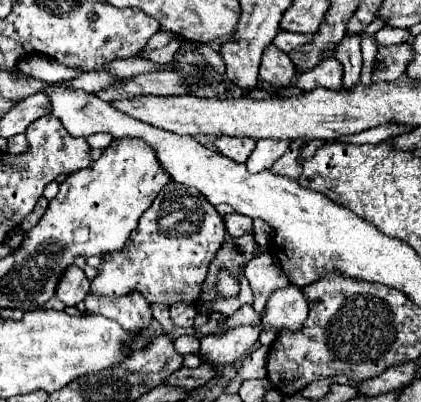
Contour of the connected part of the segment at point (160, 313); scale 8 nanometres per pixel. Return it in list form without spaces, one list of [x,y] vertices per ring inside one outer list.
[[[151,304],[151,312],[153,312],[153,318],[161,322],[161,326],[165,328],[165,332],[173,330],[173,322],[169,318],[169,308],[165,304]]]

